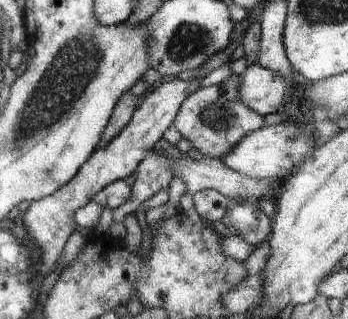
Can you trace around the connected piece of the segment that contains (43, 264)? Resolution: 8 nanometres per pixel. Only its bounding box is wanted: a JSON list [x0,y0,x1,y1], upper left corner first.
[20,78,199,278]

